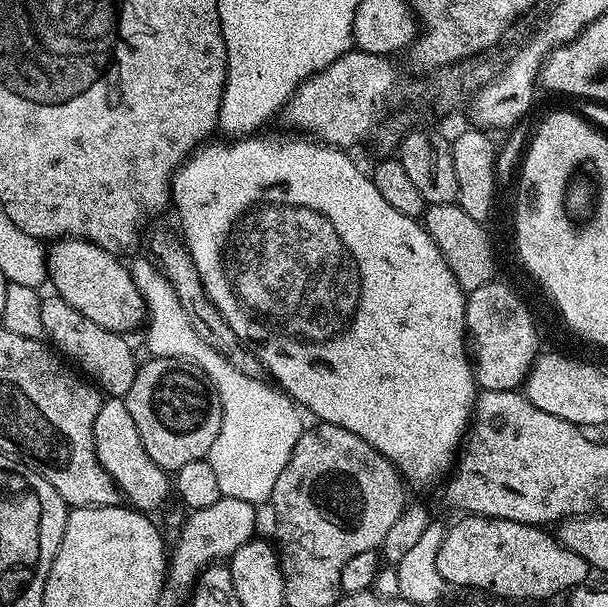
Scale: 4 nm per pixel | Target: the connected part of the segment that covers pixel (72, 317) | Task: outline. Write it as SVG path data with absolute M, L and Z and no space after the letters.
M50 293L50 296L47 294L43 298L40 317L44 321L43 336L89 379L99 392L110 397L125 397L128 389L132 389L132 381L136 381L140 363L139 360L134 360L134 351L130 348L130 343L126 340L129 338L125 334L104 329L104 325L96 325L96 321L88 321L84 313L72 309L72 305L68 305L68 301L64 301L57 293Z

